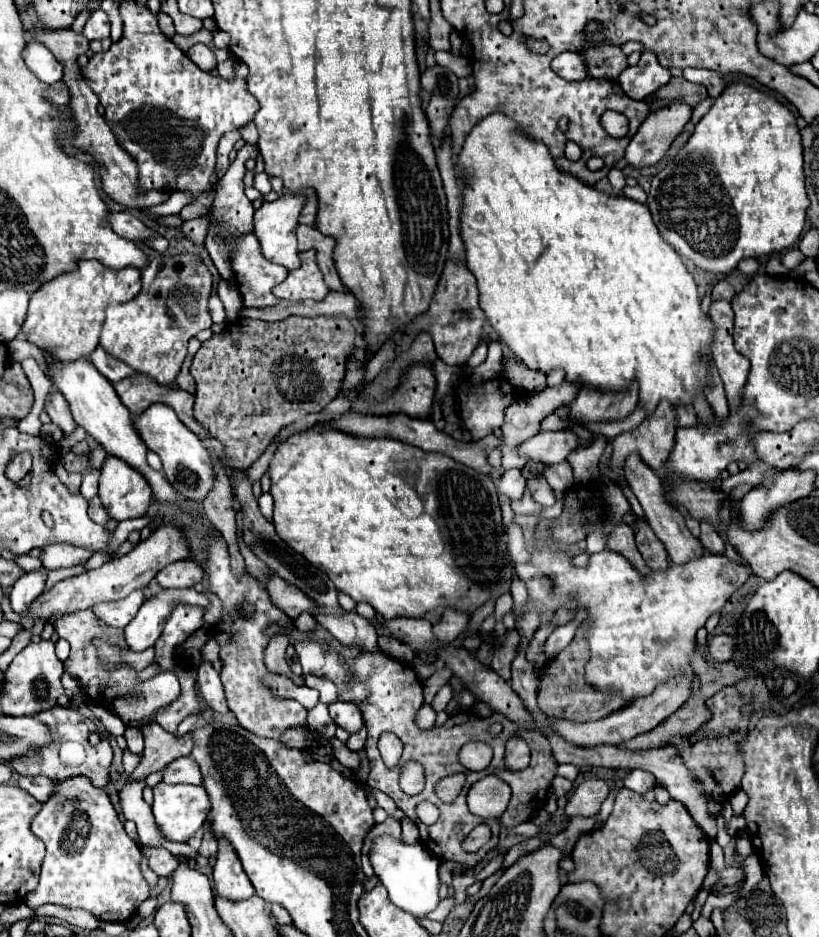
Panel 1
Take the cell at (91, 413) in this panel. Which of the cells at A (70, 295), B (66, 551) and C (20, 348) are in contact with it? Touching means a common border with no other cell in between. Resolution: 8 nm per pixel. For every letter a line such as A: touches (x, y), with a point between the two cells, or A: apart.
A: touches (64, 361)
B: apart
C: touches (45, 361)

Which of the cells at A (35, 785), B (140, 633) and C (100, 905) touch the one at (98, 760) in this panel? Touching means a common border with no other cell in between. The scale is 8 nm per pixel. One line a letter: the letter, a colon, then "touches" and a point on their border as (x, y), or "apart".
A: touches (38, 776)
B: apart
C: touches (85, 777)

